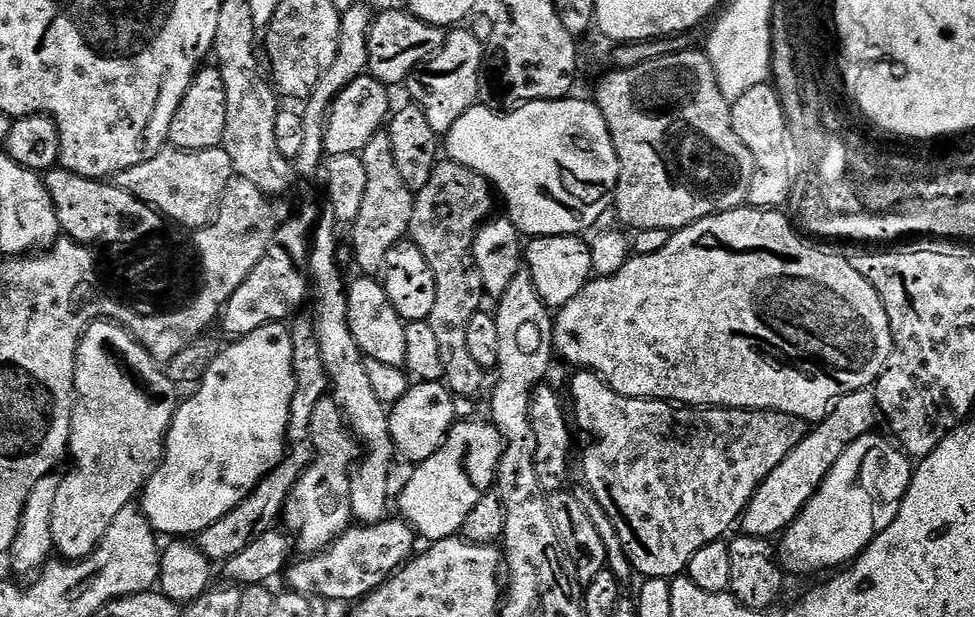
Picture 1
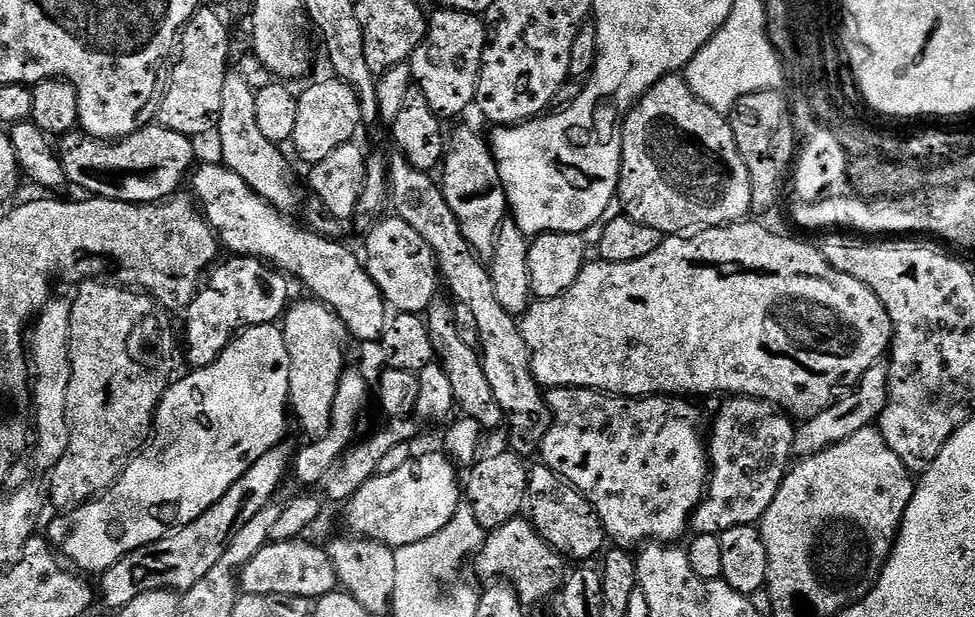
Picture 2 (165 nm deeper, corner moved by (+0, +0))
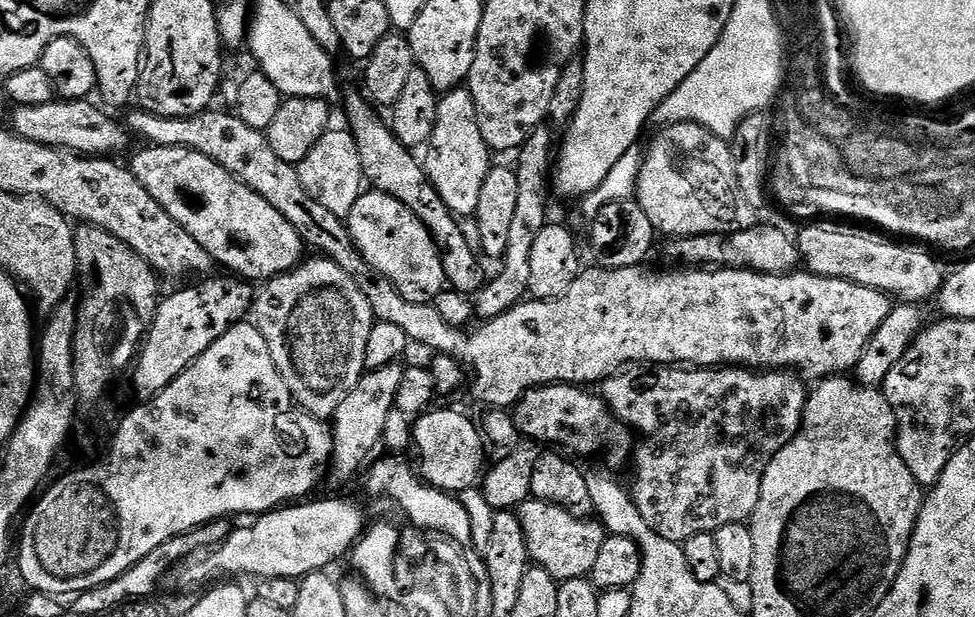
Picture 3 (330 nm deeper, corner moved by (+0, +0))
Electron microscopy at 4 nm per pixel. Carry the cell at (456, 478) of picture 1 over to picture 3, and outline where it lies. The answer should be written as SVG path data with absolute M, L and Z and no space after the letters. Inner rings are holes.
M316 499L273 508L255 517L249 528L229 531L228 537L215 548L189 556L178 568L183 587L192 590L197 587L195 584L208 586L221 578L240 578L236 576L265 580L285 576L300 580L312 572L325 571L327 564L343 556L345 559L366 531L364 516L359 506L348 500Z

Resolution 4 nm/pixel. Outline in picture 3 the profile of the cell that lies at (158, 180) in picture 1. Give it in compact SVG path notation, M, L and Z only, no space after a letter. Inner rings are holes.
M57 98L46 106L13 107L10 112L10 117L12 116L12 124L10 123L10 128L17 136L21 136L30 142L36 142L42 146L64 148L67 152L78 152L80 155L89 158L119 157L119 152L124 152L128 148L130 133L123 123L115 124L106 113L99 112L92 103L93 101L91 99L61 100Z

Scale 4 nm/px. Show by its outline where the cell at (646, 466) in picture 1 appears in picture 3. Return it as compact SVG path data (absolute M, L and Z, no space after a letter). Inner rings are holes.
M546 384L543 388L531 388L514 406L516 428L521 437L541 440L548 444L544 446L555 446L573 457L588 456L595 444L601 444L613 469L623 464L625 467L634 452L633 433L628 425L617 420L604 403L603 395L596 393L595 396L592 392L595 391L575 384Z

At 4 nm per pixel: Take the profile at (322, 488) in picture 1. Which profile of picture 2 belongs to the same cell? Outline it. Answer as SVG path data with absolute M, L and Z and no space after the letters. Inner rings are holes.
M307 298L301 304L293 303L282 317L284 341L290 354L290 390L288 399L291 411L300 419L300 428L309 441L322 438L330 430L335 395L344 373L344 351L350 343L347 326L336 311L316 298Z

